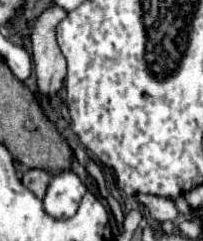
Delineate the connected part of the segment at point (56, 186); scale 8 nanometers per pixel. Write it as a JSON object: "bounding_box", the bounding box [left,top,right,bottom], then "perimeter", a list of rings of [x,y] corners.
{"bounding_box":[43,171,85,219],"perimeter":[[[73,171],[53,175],[43,199],[47,215],[51,215],[53,219],[71,219],[77,213],[85,191],[85,185]]]}

